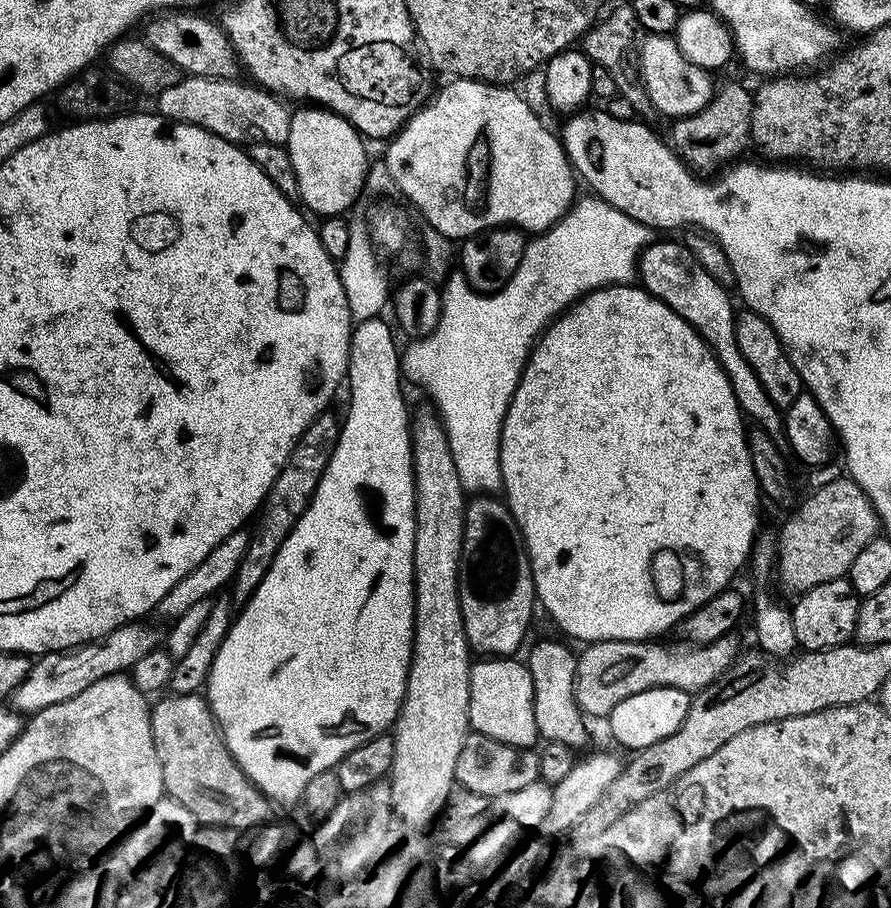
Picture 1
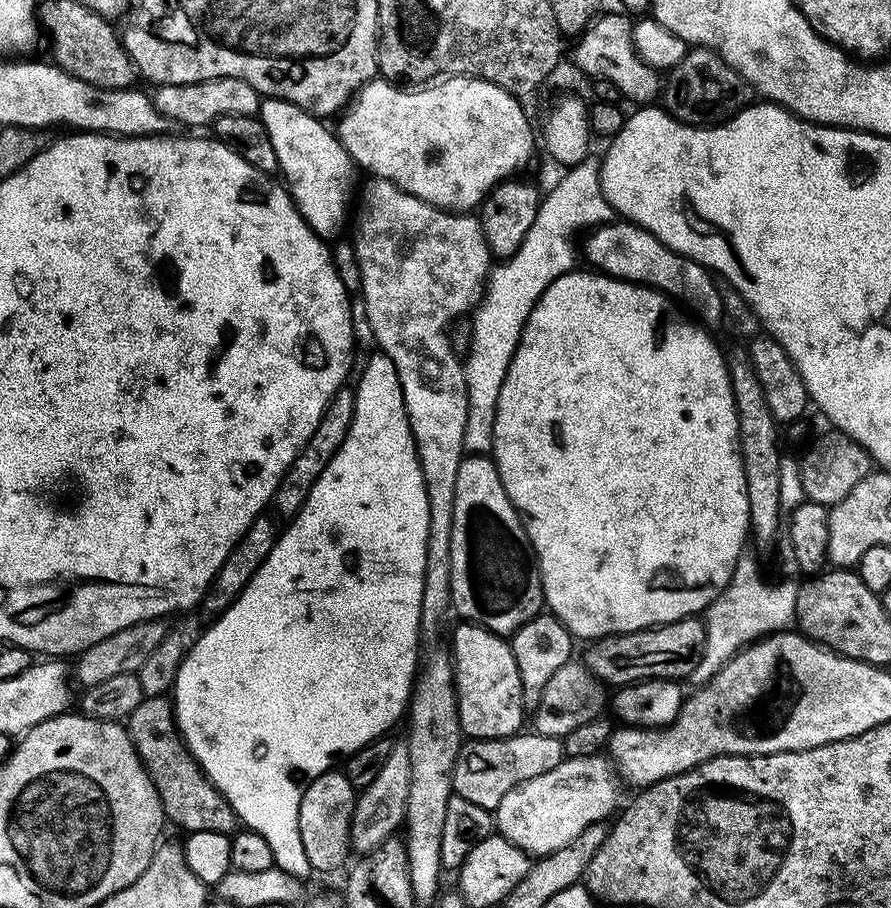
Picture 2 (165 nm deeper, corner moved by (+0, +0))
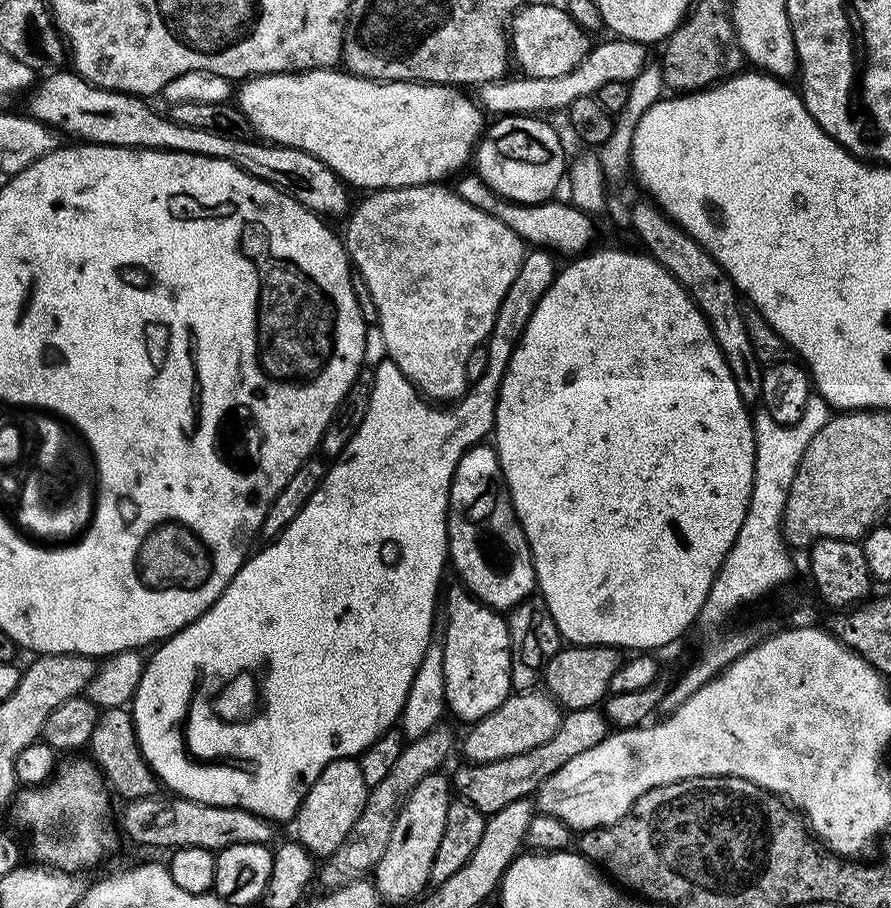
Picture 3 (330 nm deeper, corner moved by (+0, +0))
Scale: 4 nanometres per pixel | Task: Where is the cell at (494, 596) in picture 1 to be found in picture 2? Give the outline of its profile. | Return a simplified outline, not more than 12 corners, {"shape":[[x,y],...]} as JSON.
{"shape":[[488,454],[458,466],[452,608],[508,638],[541,615],[536,554]]}

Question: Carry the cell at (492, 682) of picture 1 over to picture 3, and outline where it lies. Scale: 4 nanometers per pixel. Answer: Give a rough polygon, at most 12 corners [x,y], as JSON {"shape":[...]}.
{"shape":[[442,600],[444,703],[475,722],[513,695],[507,619]]}

